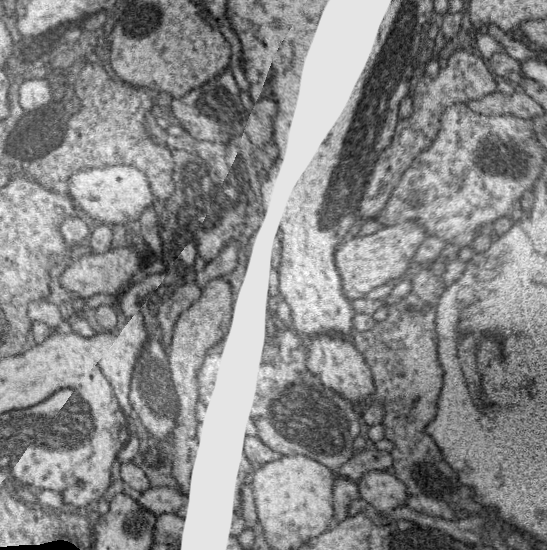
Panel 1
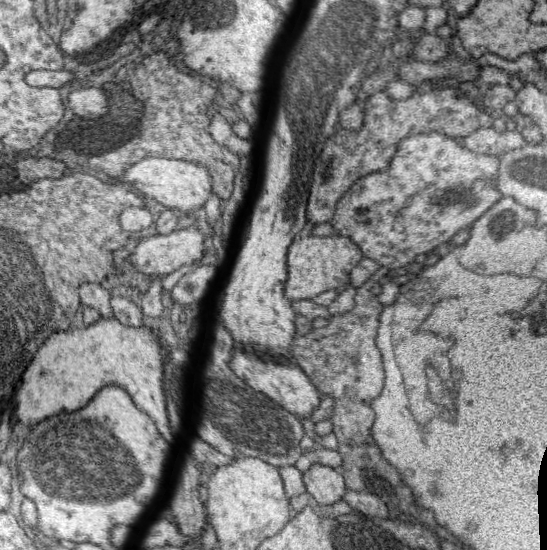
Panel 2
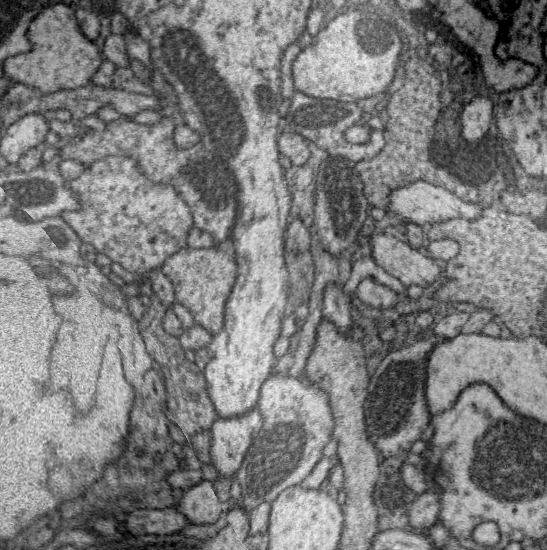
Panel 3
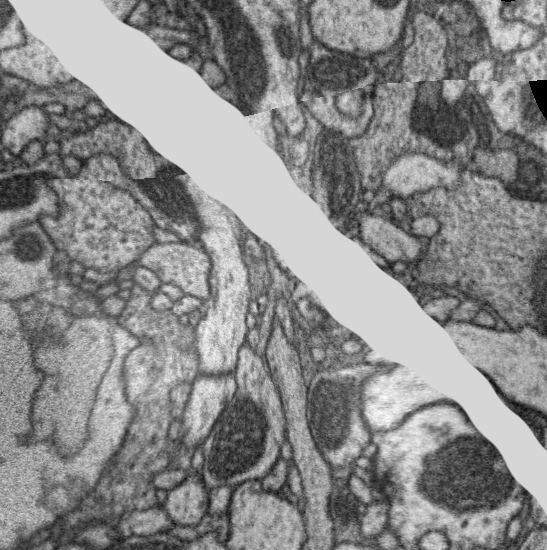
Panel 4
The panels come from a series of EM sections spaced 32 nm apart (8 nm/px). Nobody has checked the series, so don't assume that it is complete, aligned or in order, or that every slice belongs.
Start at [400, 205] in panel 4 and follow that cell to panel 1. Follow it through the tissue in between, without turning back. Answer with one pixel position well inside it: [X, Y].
[102, 238]

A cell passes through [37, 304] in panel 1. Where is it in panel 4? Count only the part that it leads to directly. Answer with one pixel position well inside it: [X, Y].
[468, 307]

